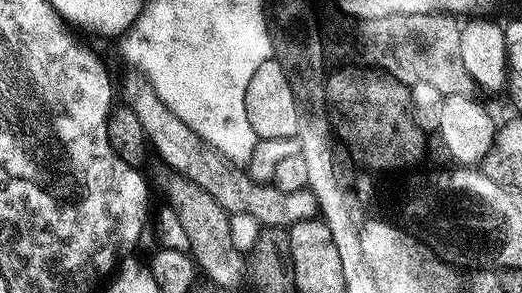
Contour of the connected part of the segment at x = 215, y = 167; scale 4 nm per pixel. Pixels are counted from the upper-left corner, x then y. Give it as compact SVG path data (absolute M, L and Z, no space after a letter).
M131 73L124 81L122 102L133 109L133 113L137 113L141 129L145 129L145 137L154 154L156 151L171 166L170 170L174 174L193 181L193 185L199 185L205 193L209 193L209 197L213 197L213 201L217 201L217 205L224 207L232 216L248 215L263 227L290 229L294 223L314 219L320 214L317 197L309 189L297 193L281 193L281 189L270 182L253 181L253 177L242 166L234 167L230 158L211 150L163 104L144 75Z

